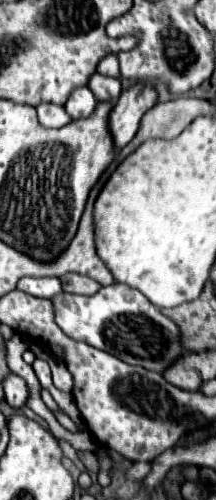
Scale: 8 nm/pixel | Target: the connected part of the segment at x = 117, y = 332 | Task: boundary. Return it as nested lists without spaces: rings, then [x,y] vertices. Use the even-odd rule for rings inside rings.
[[[127,284],[103,286],[93,296],[77,296],[61,292],[51,298],[55,306],[55,322],[73,340],[87,340],[95,348],[109,352],[131,366],[141,366],[163,374],[173,362],[185,354],[181,330],[157,306],[153,306],[139,290]]]

